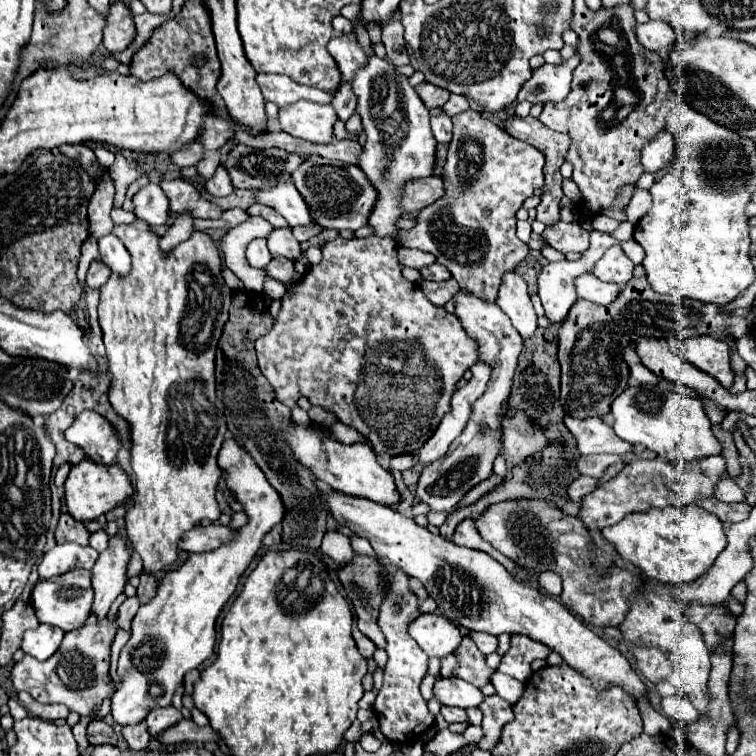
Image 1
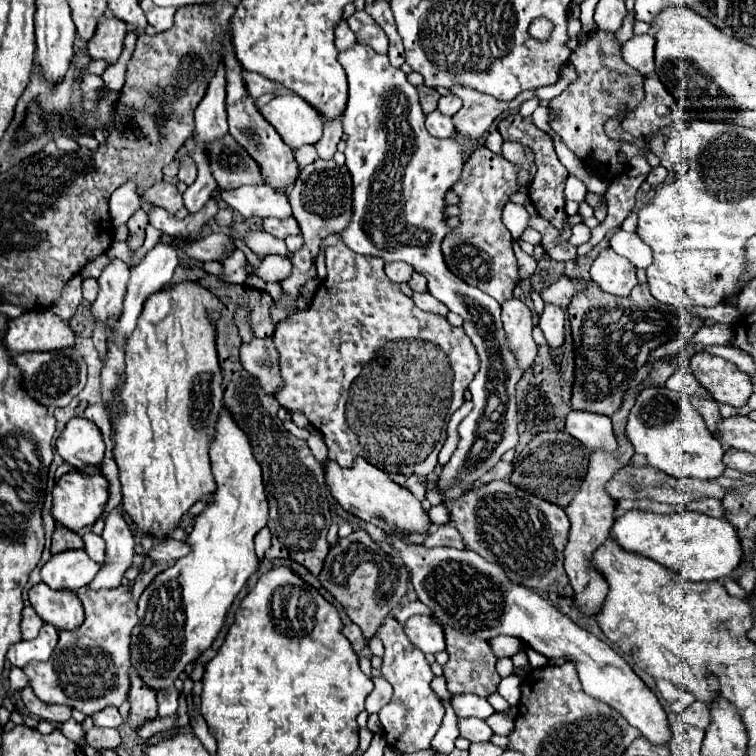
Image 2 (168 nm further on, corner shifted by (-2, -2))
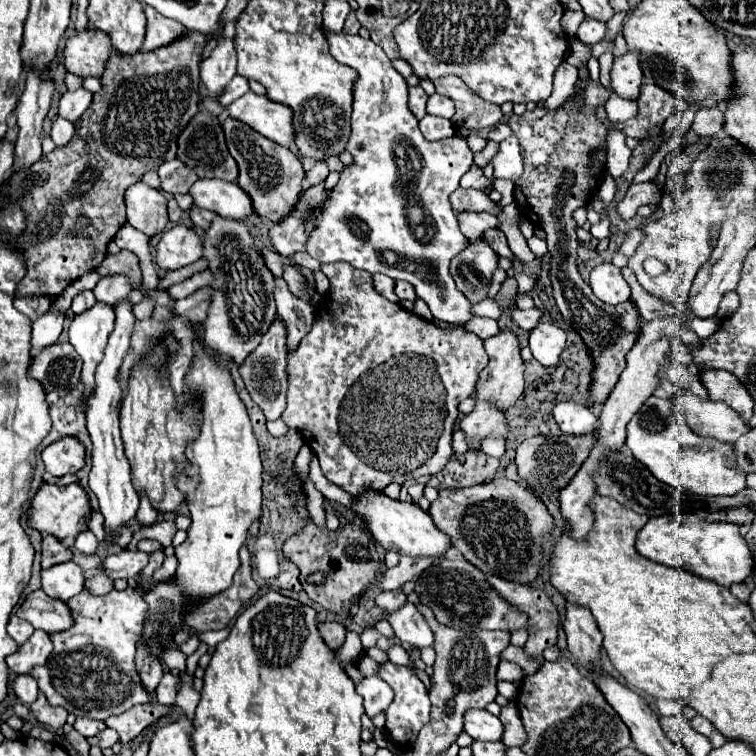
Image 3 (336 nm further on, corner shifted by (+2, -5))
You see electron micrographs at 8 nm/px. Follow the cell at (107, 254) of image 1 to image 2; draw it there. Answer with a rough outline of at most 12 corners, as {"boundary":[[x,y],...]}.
{"boundary":[[118,258],[98,278],[92,314],[114,326],[122,312],[130,266]]}

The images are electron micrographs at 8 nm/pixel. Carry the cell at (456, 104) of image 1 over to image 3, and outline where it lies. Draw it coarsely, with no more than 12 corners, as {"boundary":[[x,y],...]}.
{"boundary":[[430,95],[426,111],[452,119],[452,101],[444,95]]}

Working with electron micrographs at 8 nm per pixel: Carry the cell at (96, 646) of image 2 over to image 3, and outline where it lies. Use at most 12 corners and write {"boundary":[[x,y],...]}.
{"boundary":[[148,583],[68,601],[50,705],[104,721],[152,701],[134,665]]}

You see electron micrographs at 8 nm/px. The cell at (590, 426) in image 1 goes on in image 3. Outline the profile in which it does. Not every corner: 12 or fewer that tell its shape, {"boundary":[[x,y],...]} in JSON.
{"boundary":[[558,401],[552,415],[570,435],[596,429],[598,421],[586,405]]}

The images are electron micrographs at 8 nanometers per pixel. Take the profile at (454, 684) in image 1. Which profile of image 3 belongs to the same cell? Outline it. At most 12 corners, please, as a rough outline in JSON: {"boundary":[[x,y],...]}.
{"boundary":[[486,709],[464,715],[472,739],[500,741],[504,725]]}

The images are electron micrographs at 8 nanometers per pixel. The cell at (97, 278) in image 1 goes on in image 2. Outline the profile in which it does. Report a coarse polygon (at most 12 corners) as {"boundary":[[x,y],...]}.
{"boundary":[[84,280],[82,292],[88,302],[96,300],[98,280]]}

